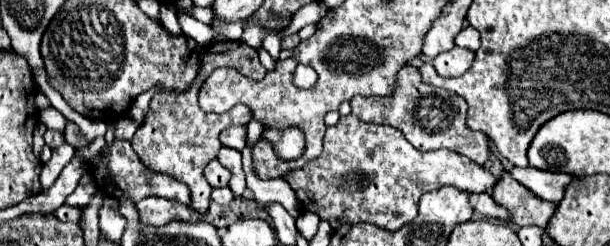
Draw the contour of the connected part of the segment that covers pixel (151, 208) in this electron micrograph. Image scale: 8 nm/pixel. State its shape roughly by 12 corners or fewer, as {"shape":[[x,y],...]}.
{"shape":[[160,197],[136,203],[140,223],[190,221],[190,209]]}

